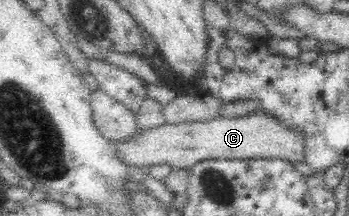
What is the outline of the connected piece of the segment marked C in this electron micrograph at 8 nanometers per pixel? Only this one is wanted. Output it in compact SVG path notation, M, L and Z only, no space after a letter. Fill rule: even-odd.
M263 110L240 117L223 117L206 120L205 122L183 122L183 124L164 123L149 130L139 130L139 134L129 142L115 143L117 155L128 165L133 165L141 170L154 169L161 163L167 163L174 169L191 168L195 163L207 159L245 160L251 158L277 158L297 164L305 163L307 147L305 147L305 131L289 125L285 121Z

